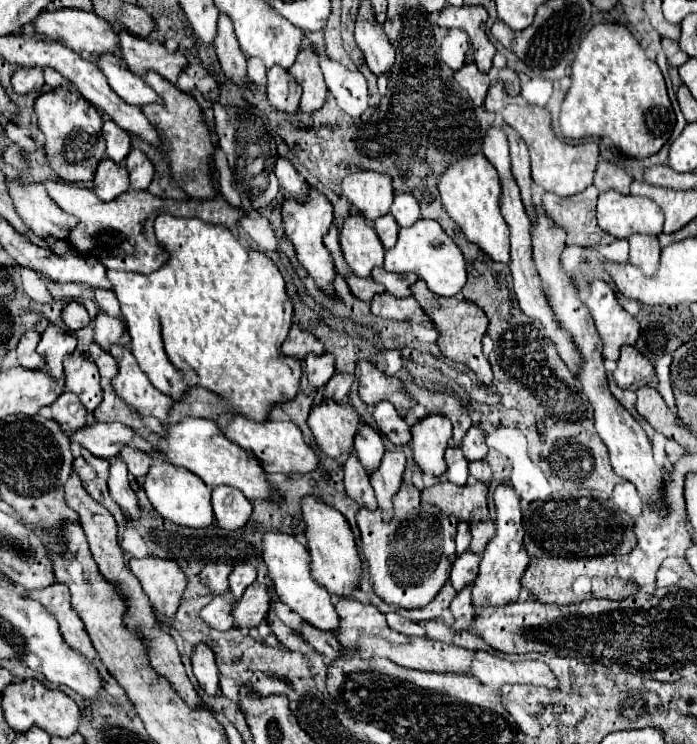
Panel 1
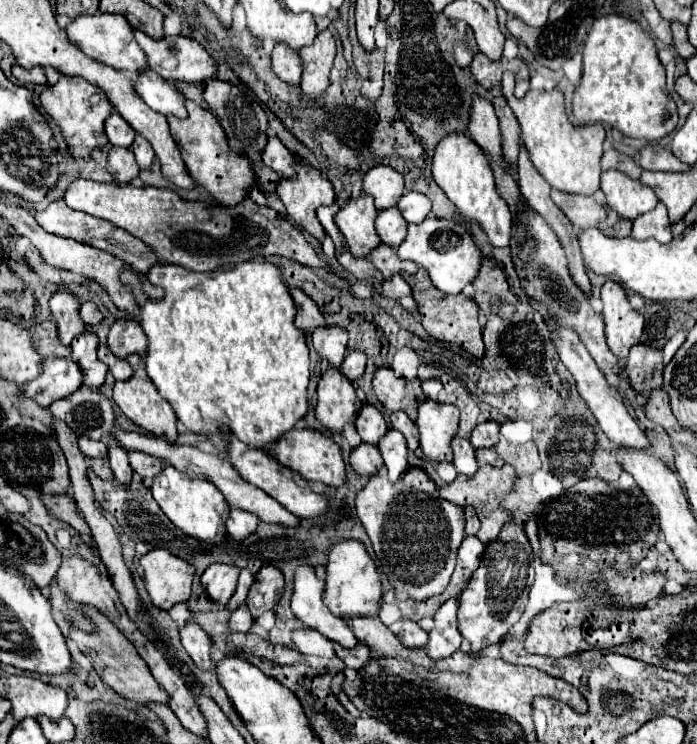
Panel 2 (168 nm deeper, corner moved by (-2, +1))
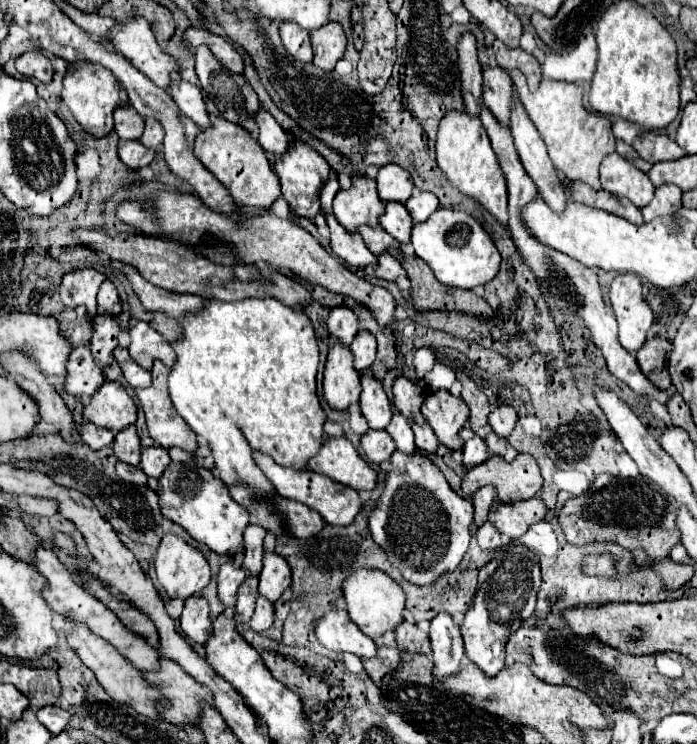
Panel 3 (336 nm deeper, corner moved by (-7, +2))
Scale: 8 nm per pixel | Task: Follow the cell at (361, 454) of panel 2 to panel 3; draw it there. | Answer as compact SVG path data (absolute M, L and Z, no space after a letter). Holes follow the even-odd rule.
M367 430L367 434L361 438L361 448L367 460L381 464L393 454L395 444L393 444L393 438L385 430Z

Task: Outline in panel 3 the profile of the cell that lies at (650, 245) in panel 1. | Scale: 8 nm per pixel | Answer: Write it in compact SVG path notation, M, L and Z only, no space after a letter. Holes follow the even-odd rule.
M663 184L661 188L657 188L653 200L645 208L641 208L645 222L677 212L681 208L681 194L681 188L677 188L675 184Z

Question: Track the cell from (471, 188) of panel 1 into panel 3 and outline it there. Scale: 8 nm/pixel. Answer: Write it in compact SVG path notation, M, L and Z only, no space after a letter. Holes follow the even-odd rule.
M447 112L439 124L437 132L437 164L451 180L451 184L463 194L475 198L487 212L491 212L499 222L507 222L507 188L497 156L485 136L481 120L473 120L467 112Z

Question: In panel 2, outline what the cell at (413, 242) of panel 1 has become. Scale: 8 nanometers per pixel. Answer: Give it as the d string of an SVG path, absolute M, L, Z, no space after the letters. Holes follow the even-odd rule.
M426 217L418 225L408 225L408 235L398 247L398 257L414 261L418 267L426 269L434 287L446 295L456 295L464 285L472 283L480 269L480 251L474 245L466 227L438 217Z

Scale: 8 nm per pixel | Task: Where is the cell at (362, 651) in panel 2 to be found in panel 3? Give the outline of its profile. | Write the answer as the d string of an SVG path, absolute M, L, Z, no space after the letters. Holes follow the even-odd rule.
M381 647L378 650L377 656L375 658L365 658L363 660L363 666L367 670L367 674L371 676L371 680L375 684L381 684L383 676L395 672L401 664L401 652L397 650L397 647Z

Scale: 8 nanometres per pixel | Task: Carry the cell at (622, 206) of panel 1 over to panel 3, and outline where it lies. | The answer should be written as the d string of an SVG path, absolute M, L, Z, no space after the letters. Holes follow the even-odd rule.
M617 152L605 156L605 160L601 162L601 184L607 192L625 196L639 208L649 204L655 192L649 176L637 170L625 158L617 156Z

